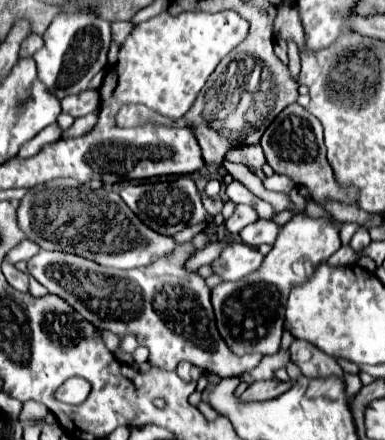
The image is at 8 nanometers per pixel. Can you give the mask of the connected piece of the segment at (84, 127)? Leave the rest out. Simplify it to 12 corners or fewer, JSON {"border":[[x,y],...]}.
{"border":[[97,114],[77,118],[63,138],[77,138],[95,126]]}

